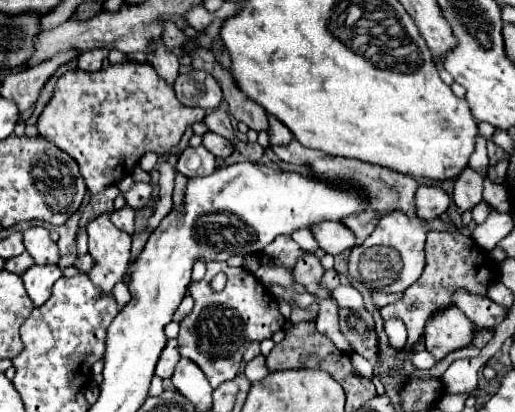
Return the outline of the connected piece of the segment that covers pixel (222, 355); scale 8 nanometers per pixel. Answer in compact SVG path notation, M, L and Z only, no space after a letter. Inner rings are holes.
M211 262L207 264L205 278L189 284L189 294L195 300L195 308L181 322L181 332L177 338L181 356L195 362L213 388L237 376L243 352L251 342L271 338L285 324L275 296L245 268L231 268L225 262ZM219 272L227 276L227 286L225 290L215 292L211 290L211 278Z

